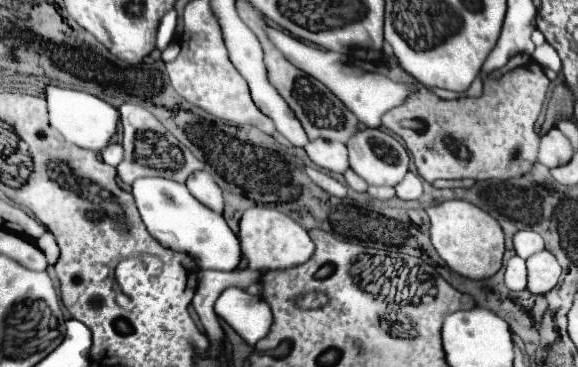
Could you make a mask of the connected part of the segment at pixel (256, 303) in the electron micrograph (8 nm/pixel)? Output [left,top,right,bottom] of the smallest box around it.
[214,288,272,348]

